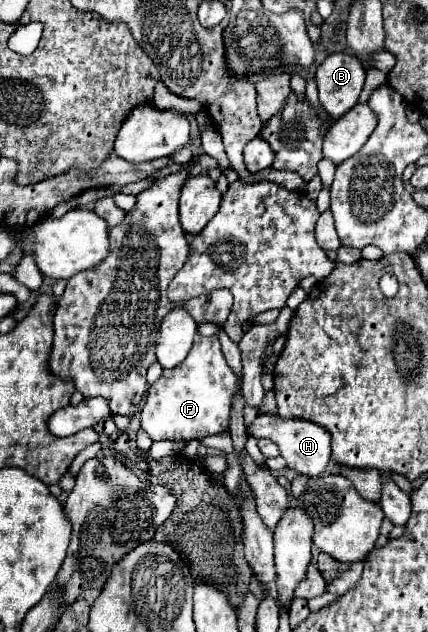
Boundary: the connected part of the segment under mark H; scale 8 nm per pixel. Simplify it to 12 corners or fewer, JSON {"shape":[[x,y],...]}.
{"shape":[[259,414],[247,436],[271,438],[287,466],[321,476],[331,436],[307,420]]}

